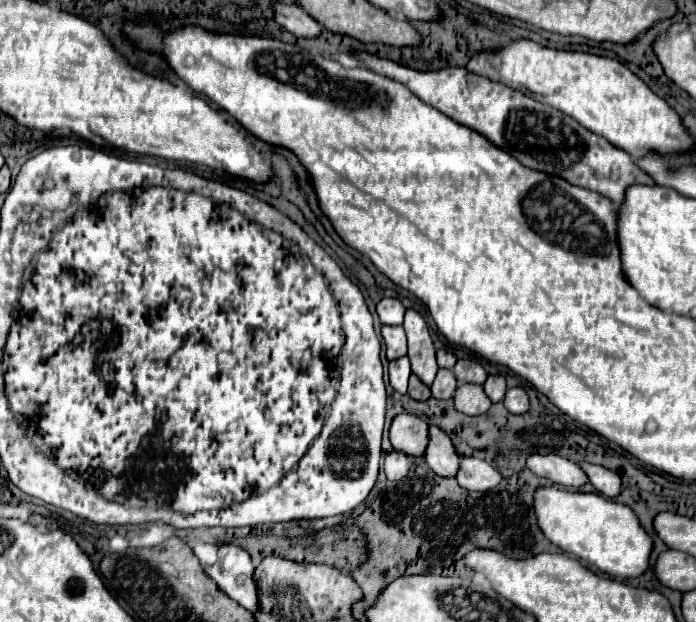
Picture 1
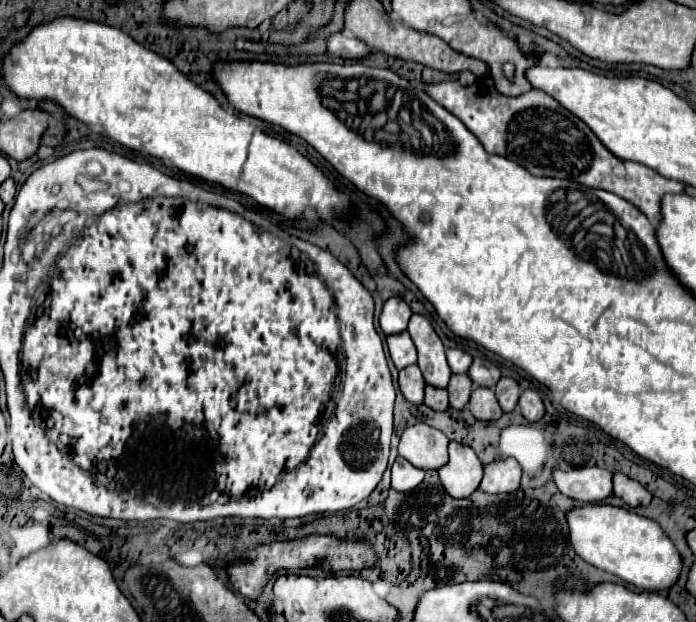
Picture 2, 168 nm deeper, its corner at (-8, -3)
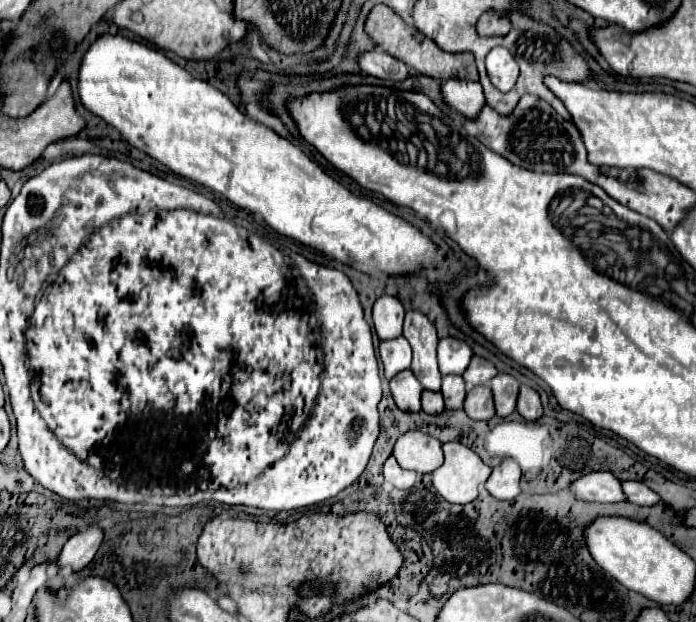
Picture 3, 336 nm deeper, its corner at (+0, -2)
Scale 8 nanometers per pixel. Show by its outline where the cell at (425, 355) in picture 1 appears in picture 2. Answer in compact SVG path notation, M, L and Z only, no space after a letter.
M413 315L407 331L417 347L417 365L421 367L425 381L433 387L447 387L451 369L445 359L445 347L437 337L435 329L431 327L431 323L423 315Z

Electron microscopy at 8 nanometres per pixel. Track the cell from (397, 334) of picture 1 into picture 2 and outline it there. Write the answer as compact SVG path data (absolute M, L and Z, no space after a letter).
M407 331L397 335L387 335L387 345L389 345L389 355L397 369L409 367L417 361L417 351Z

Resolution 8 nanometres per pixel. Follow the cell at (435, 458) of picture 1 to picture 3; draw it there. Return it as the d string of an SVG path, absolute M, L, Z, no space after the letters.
M461 442L443 444L445 464L433 472L435 490L451 504L469 504L477 498L479 486L489 478L491 468Z

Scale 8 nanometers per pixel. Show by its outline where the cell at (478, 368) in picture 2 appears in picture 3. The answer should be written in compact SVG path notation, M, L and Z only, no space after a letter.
M473 356L469 368L463 374L463 380L469 388L473 388L473 386L479 386L479 384L487 384L493 376L497 376L497 368L491 362L487 362L485 358Z

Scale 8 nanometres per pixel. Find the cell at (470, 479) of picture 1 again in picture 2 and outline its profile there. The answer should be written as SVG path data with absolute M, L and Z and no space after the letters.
M515 459L495 461L483 467L483 479L479 489L485 493L509 493L519 489L521 465Z

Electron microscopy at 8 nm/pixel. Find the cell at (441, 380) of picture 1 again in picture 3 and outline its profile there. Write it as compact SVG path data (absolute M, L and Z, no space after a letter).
M453 374L451 376L443 376L441 392L445 396L445 406L447 408L453 408L453 410L463 408L467 388L465 388L465 382L463 382L461 376L453 376Z

